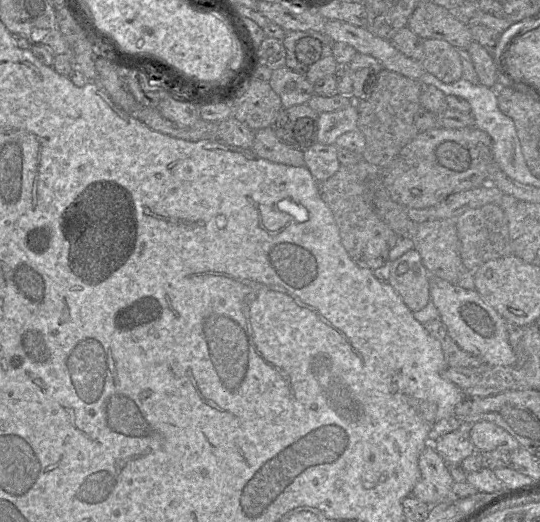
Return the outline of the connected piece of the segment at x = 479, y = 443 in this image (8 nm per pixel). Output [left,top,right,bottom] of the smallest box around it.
[469,421,520,453]

